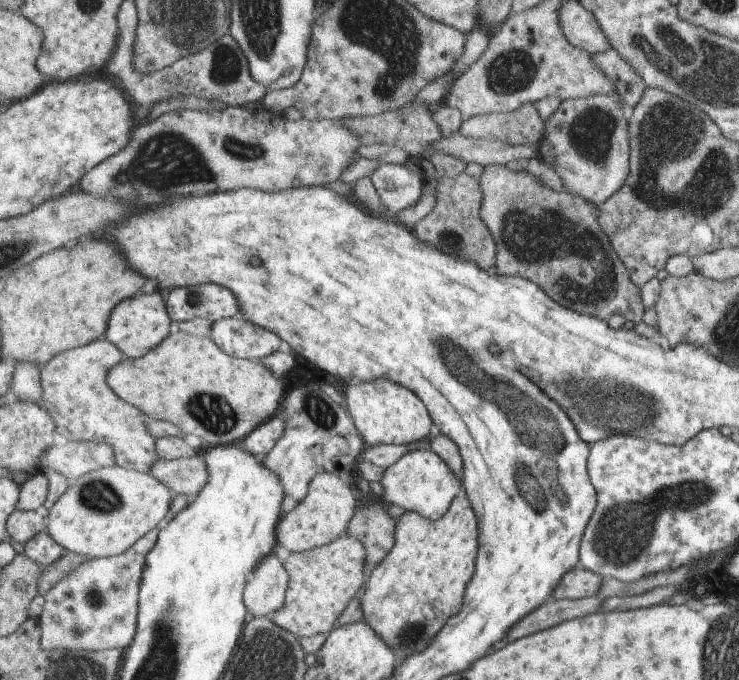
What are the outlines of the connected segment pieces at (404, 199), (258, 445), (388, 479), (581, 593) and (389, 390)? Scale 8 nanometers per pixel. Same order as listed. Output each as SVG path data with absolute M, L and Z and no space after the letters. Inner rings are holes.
M379 164L371 176L381 204L391 214L401 214L423 202L425 174L413 170L409 164Z
M277 414L273 420L265 422L265 426L255 428L255 430L241 442L241 448L243 448L247 454L251 454L251 456L255 456L257 460L261 460L261 458L265 458L265 456L273 450L273 446L275 446L277 440L283 436L283 432L285 432L285 422L281 420L281 414Z
M433 450L405 452L405 456L401 456L393 466L387 468L383 486L387 490L383 498L387 504L399 504L407 512L409 510L419 512L423 514L425 520L433 520L433 522L441 520L453 508L453 502L457 500L457 496L465 492L463 478L459 478L451 470L451 466Z
M573 568L557 584L557 592L553 592L553 600L579 600L579 598L599 596L601 584L603 578L599 578L595 572L585 568Z
M389 378L347 382L343 392L349 416L357 424L357 432L361 432L361 438L365 438L365 446L405 446L409 442L417 442L427 436L431 438L435 434L435 424L421 398L409 388L391 382Z

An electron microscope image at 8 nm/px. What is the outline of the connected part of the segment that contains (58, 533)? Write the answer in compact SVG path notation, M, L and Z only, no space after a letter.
M101 466L69 482L65 494L51 506L51 510L45 512L45 528L47 534L69 554L73 552L89 560L117 558L129 548L133 548L133 544L137 544L137 540L141 540L147 532L165 526L171 500L173 500L173 490L161 484L153 474L133 472L121 466Z

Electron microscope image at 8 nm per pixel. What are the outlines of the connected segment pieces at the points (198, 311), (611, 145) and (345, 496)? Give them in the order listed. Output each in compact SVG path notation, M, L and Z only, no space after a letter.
M215 284L177 288L165 294L165 310L173 324L191 318L205 318L211 324L223 318L241 318L235 296Z
M581 96L575 100L563 100L553 118L545 124L539 160L557 170L557 176L563 180L567 192L583 196L599 206L623 184L627 176L627 114L623 114L617 100L611 100L609 96Z
M325 472L317 476L317 480L309 484L309 496L281 522L277 530L279 548L285 554L295 554L333 544L347 534L347 524L351 522L353 512L359 508L359 502L361 498L357 494L357 488L353 488L353 484L341 476L341 472Z

